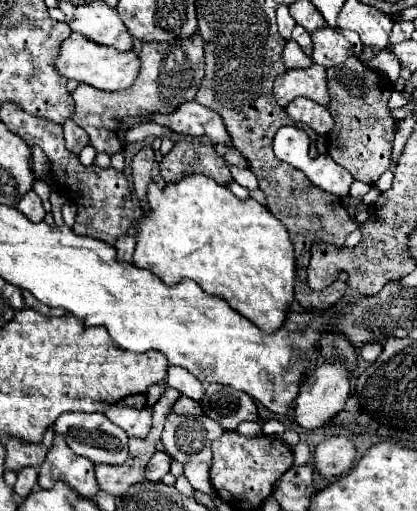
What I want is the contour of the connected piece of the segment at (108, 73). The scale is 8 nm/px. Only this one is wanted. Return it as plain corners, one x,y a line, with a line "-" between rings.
75,32
61,44
61,52
59,52
55,64
57,64
57,70
65,78
75,78
81,84
89,84
89,86
93,86
97,90
105,90
105,92
117,92
117,90
129,88
135,82
137,72
139,72
137,52
133,52
133,50
119,52
109,46
95,44

